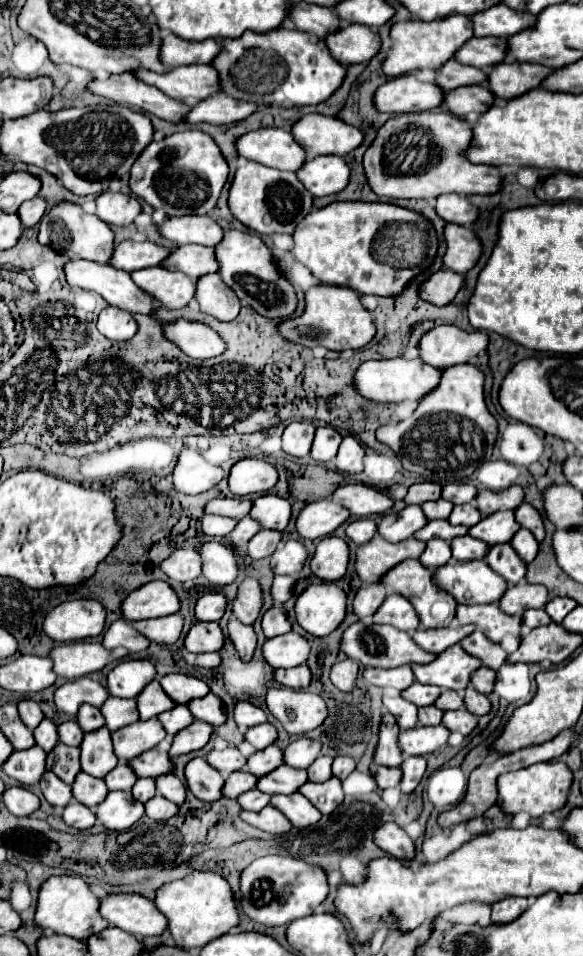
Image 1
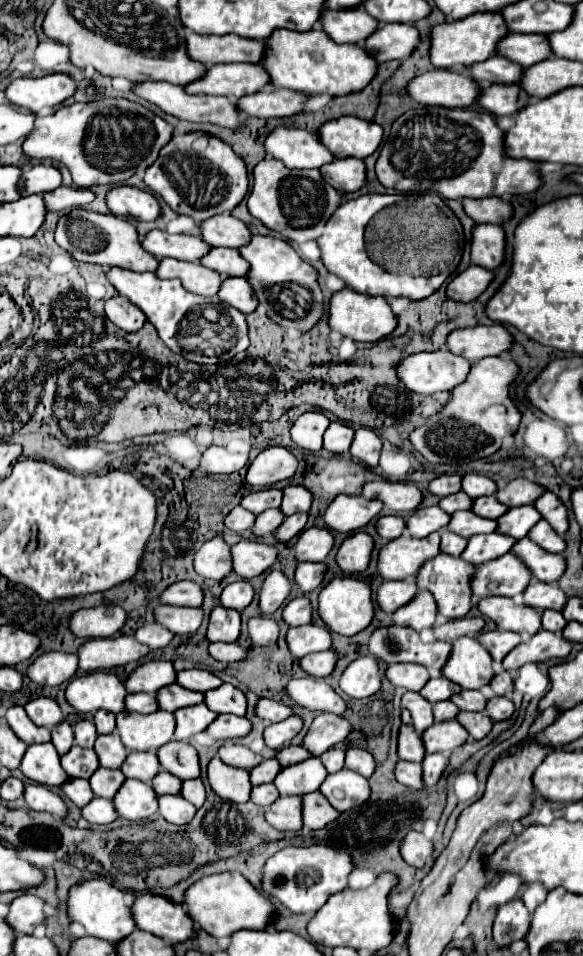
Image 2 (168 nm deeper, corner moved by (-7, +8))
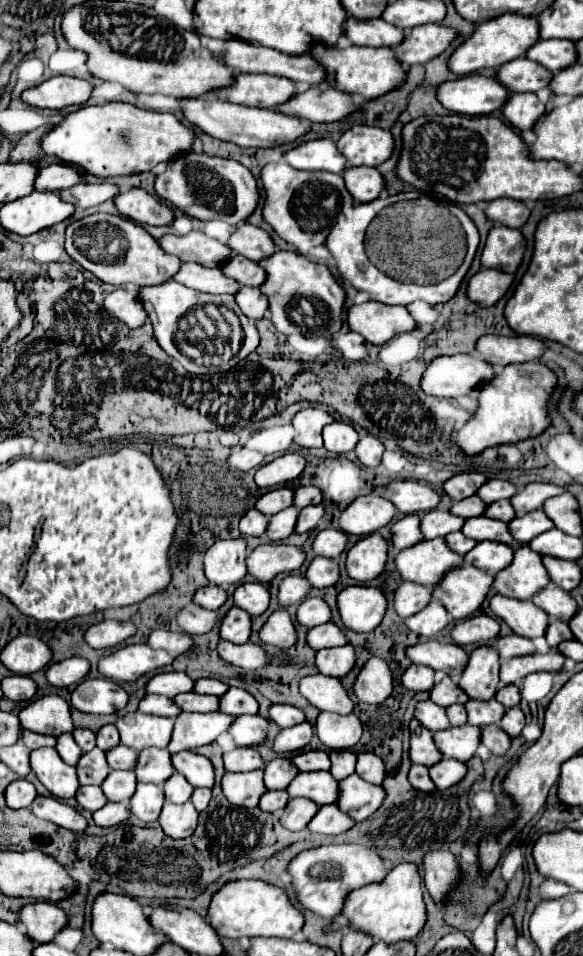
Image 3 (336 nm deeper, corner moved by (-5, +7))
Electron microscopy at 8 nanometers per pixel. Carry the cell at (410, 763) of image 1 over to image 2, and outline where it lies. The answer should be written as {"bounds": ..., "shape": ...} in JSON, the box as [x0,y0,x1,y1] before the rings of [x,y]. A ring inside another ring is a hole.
{"bounds":[422,754,448,786],"shape":[[[426,754],[422,760],[422,782],[424,786],[434,786],[448,764],[446,754]]]}

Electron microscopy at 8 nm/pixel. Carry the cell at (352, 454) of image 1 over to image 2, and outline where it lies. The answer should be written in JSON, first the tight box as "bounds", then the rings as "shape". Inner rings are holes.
{"bounds":[350,428,382,466],"shape":[[[358,428],[354,434],[354,442],[350,446],[350,456],[366,466],[378,466],[378,456],[380,456],[382,440],[376,436],[374,430],[370,428]]]}

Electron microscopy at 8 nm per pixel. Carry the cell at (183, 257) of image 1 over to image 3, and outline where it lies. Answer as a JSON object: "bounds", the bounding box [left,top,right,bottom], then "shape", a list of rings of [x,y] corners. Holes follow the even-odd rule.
{"bounds":[222,255,266,287],"shape":[[[234,255],[232,261],[226,261],[222,273],[226,273],[226,277],[236,279],[240,285],[248,287],[260,287],[266,281],[266,271],[258,263],[248,261],[246,257],[240,255]]]}

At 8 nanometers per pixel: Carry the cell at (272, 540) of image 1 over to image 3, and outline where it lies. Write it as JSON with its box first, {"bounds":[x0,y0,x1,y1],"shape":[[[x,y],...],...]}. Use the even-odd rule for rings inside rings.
{"bounds":[296,505,324,533],"shape":[[[308,505],[308,507],[304,507],[300,511],[298,523],[296,523],[296,533],[306,533],[306,531],[316,529],[322,515],[324,515],[324,505]]]}

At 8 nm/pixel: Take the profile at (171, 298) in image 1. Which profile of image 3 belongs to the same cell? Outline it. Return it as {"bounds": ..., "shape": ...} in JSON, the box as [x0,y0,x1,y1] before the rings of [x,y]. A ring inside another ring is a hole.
{"bounds":[176,263,240,295],"shape":[[[182,263],[180,273],[176,273],[178,283],[194,289],[194,291],[202,291],[202,293],[230,293],[236,295],[240,285],[238,281],[232,281],[230,277],[226,277],[218,267],[216,269],[208,269],[204,265],[198,263]]]}

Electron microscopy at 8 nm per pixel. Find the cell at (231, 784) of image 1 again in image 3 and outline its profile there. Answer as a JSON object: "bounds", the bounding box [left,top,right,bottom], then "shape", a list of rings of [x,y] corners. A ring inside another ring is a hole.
{"bounds":[264,757,298,789],"shape":[[[278,757],[274,761],[270,761],[264,769],[264,783],[266,783],[266,789],[286,789],[292,779],[298,775],[298,767],[290,761],[290,759],[284,759],[284,757]]]}

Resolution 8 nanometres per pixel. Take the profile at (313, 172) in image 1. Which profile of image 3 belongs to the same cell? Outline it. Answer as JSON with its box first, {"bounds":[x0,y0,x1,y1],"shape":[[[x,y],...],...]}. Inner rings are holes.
{"bounds":[344,167,386,203],"shape":[[[350,167],[344,171],[344,181],[356,203],[370,203],[386,189],[384,177],[374,167]]]}

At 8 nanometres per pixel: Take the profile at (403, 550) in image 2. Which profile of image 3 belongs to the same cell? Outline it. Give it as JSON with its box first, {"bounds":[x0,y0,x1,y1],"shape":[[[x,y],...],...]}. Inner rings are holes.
{"bounds":[396,537,464,587],"shape":[[[440,537],[420,541],[420,545],[404,549],[396,555],[396,567],[402,573],[402,579],[432,587],[436,587],[448,571],[462,567],[462,563],[464,559]]]}

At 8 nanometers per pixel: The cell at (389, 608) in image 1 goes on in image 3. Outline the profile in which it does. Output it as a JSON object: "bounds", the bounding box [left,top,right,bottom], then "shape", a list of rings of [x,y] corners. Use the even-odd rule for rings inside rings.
{"bounds":[404,601,450,637],"shape":[[[432,601],[426,609],[422,609],[420,613],[404,619],[406,627],[422,637],[434,637],[438,635],[444,627],[448,627],[450,619],[446,609],[440,605],[440,601]]]}

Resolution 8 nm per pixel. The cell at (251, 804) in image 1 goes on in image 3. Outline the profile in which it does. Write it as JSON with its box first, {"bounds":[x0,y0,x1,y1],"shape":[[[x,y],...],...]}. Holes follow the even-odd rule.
{"bounds":[260,791,288,813],"shape":[[[266,791],[264,797],[260,799],[260,809],[268,811],[268,813],[274,813],[278,809],[284,809],[288,805],[288,793],[286,791]]]}

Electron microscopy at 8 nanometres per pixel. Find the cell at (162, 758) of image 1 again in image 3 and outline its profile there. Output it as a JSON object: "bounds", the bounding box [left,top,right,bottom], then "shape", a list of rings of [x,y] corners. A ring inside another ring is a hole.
{"bounds":[172,751,214,787],"shape":[[[180,751],[172,755],[174,769],[182,773],[192,787],[214,787],[214,765],[208,757],[194,751]]]}

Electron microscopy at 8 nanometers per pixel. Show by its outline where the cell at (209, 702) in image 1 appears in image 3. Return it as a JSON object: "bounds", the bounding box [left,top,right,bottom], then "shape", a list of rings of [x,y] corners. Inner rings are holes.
{"bounds":[220,687,258,715],"shape":[[[232,687],[222,699],[220,699],[220,711],[228,713],[228,715],[244,715],[244,713],[250,713],[250,715],[256,715],[258,713],[258,701],[244,689],[236,689]]]}

